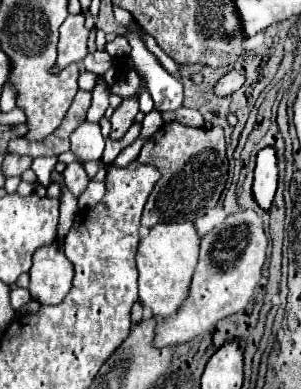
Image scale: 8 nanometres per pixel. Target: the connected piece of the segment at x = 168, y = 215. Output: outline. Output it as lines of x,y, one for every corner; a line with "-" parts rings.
177,121
165,123
155,135
151,135
145,141
137,161
153,165
161,173
159,183
155,185
145,203
141,219
143,231
159,223
195,221
197,217
205,215
211,207
217,205
227,183
229,161
225,155
225,133
221,127
205,129
189,127

